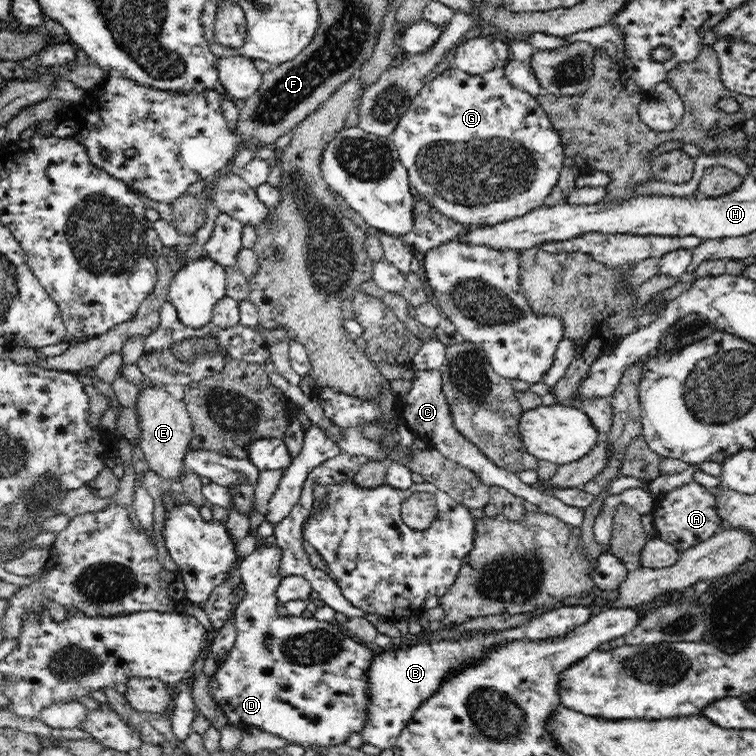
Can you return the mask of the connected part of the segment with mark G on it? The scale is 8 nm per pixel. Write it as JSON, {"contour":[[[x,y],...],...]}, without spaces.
{"contour":[[[502,65],[482,75],[470,75],[456,68],[450,68],[436,76],[434,80],[427,82],[420,89],[418,96],[412,99],[408,110],[400,117],[390,137],[396,145],[402,164],[407,168],[411,186],[414,186],[416,192],[431,203],[441,216],[450,217],[452,221],[460,225],[497,225],[500,222],[525,216],[528,212],[544,206],[545,198],[557,185],[560,170],[562,170],[562,164],[564,164],[565,151],[561,143],[561,136],[557,130],[554,130],[548,115],[534,96],[515,87],[506,78]]]}

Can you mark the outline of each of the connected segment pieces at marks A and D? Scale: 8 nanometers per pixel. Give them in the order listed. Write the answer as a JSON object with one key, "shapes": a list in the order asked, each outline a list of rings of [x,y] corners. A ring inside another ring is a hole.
{"shapes":[[[[690,482],[668,491],[662,504],[666,508],[666,516],[664,518],[658,516],[656,522],[653,522],[655,536],[674,546],[679,552],[689,550],[692,546],[709,540],[721,531],[718,498],[698,483]]],[[[274,540],[261,542],[253,554],[239,564],[237,574],[242,579],[245,595],[235,608],[234,623],[237,637],[230,654],[220,662],[209,680],[212,697],[229,724],[240,729],[255,726],[264,732],[290,742],[307,746],[336,746],[345,744],[354,732],[360,732],[367,721],[368,695],[367,670],[374,654],[364,644],[347,634],[337,623],[278,615],[278,599],[275,590],[281,583],[278,573],[282,548]]]]}

